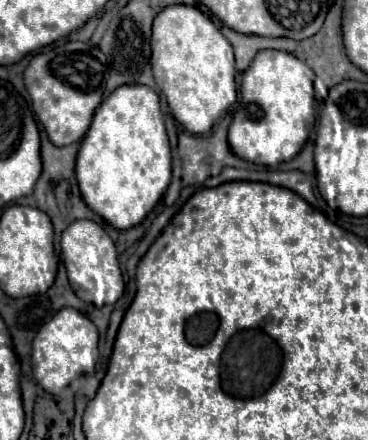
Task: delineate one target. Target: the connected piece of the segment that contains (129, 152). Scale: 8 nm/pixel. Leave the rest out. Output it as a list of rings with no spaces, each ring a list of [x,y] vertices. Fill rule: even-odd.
[[[122,85],[114,89],[104,103],[96,109],[92,125],[82,139],[76,159],[76,179],[86,205],[98,213],[106,223],[116,229],[130,229],[138,225],[160,201],[172,177],[170,143],[164,129],[164,117],[160,111],[158,95],[146,85]]]

